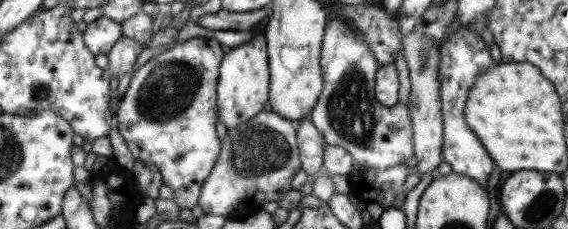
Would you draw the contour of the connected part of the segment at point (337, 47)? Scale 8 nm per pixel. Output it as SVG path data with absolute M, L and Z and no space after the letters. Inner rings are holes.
M331 16L321 48L325 85L309 119L322 132L328 145L339 146L353 157L353 169L348 174L348 196L358 196L364 205L376 202L382 204L383 209L402 209L408 197L404 194L404 182L408 178L406 160L415 153L412 117L406 108L384 107L377 99L379 68L378 60L357 32L340 16ZM391 125L398 127L396 133L390 130Z

